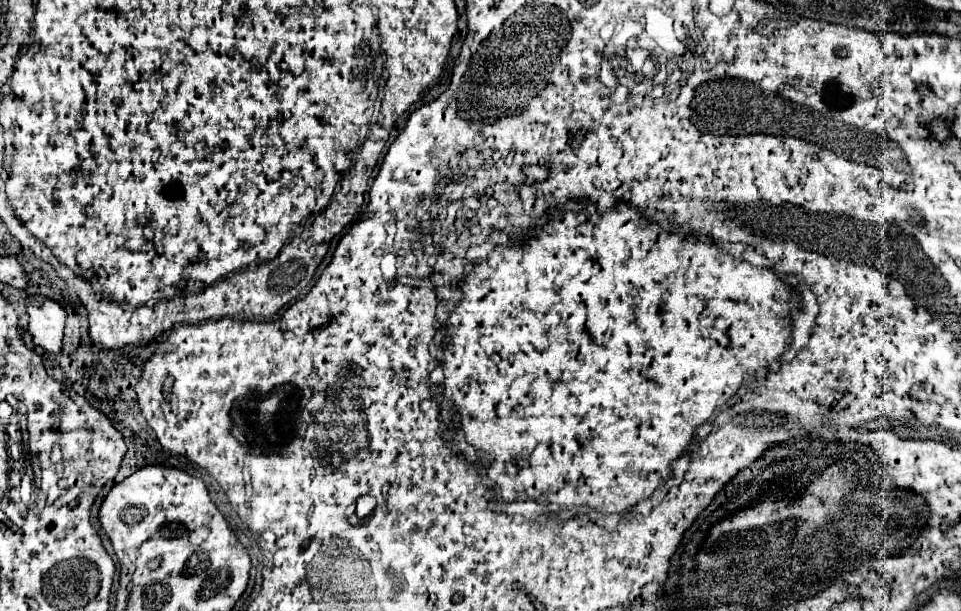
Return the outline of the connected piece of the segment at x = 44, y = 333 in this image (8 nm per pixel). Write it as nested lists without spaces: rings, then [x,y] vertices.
[[[30,295],[26,297],[26,311],[28,331],[34,337],[34,343],[50,353],[58,353],[62,349],[66,321],[66,311],[62,305],[42,295]]]

